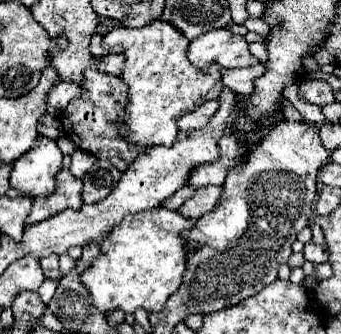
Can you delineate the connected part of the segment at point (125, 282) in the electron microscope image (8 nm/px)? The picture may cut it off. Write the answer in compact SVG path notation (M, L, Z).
M163 207L129 215L113 227L113 235L101 243L99 257L95 257L81 275L81 283L91 293L95 307L103 315L117 309L123 313L135 313L139 307L145 311L161 311L167 297L177 291L181 283L187 255L181 233L189 227L193 227L193 219Z

